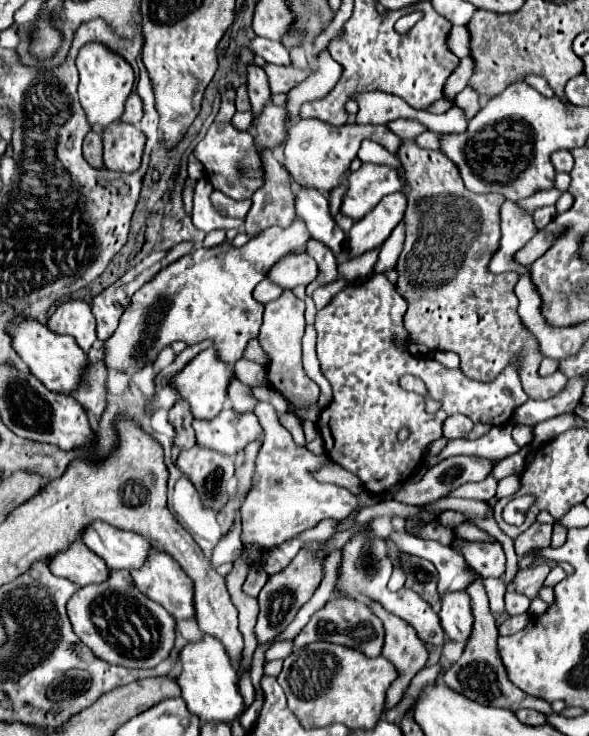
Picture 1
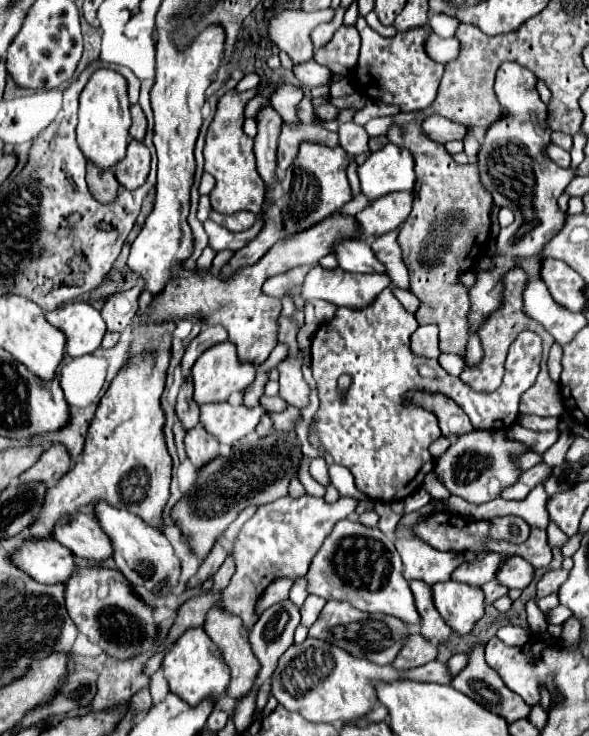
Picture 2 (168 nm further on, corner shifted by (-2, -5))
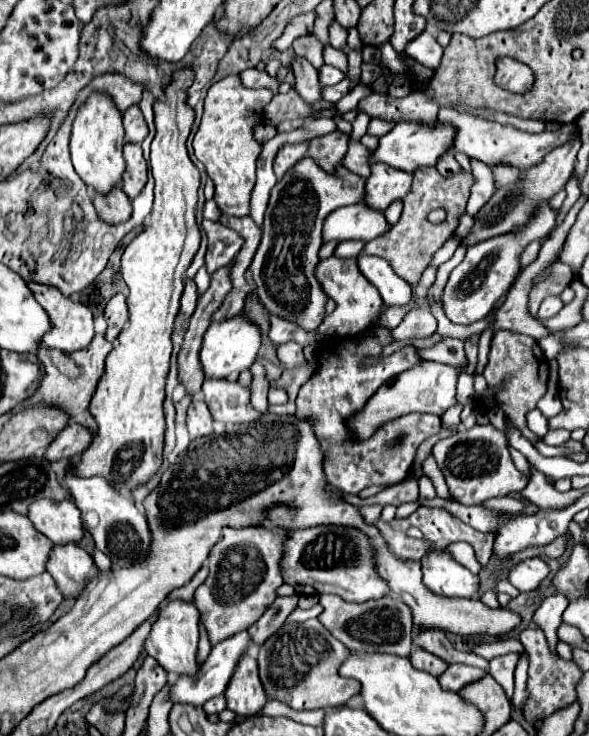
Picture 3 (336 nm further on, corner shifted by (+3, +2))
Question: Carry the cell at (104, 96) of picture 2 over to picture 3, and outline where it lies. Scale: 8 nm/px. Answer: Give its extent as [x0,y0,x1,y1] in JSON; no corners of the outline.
[70,92,126,194]

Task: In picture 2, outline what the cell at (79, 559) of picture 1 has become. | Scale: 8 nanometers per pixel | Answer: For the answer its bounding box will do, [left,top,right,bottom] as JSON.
[11,539,77,585]

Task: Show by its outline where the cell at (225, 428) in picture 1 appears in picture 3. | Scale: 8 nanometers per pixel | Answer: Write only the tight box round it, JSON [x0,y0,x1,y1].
[202,378,260,424]

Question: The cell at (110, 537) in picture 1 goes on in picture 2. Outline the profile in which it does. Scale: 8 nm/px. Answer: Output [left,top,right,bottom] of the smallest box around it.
[53,515,115,563]

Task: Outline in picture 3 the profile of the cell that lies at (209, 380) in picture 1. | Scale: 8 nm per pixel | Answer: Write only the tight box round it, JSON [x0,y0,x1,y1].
[200,312,262,378]

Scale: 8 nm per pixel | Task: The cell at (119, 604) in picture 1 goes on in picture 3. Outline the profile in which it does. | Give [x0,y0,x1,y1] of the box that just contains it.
[46,542,98,598]

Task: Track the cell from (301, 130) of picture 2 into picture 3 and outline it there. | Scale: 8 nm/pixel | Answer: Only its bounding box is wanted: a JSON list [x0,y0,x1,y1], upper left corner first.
[274,142,308,180]

